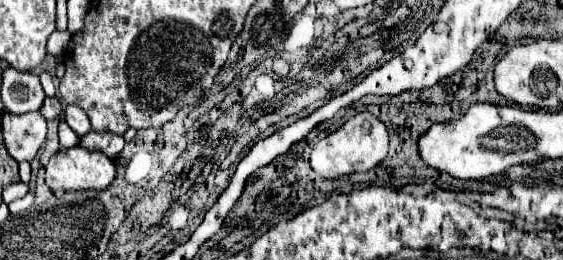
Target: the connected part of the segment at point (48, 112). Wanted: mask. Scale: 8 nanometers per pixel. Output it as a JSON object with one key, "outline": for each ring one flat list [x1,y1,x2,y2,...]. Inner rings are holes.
{"outline":[[53,96,53,98,45,98,43,108,41,108,39,112,41,112,41,116,43,116,45,120,55,120,55,118,59,118,61,112,63,112,59,98,57,98,57,96]]}

